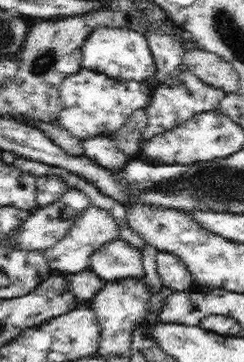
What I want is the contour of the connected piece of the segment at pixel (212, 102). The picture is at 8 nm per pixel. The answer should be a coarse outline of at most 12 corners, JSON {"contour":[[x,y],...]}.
{"contour":[[181,64],[158,85],[141,134],[148,141],[197,113],[224,90]]}

